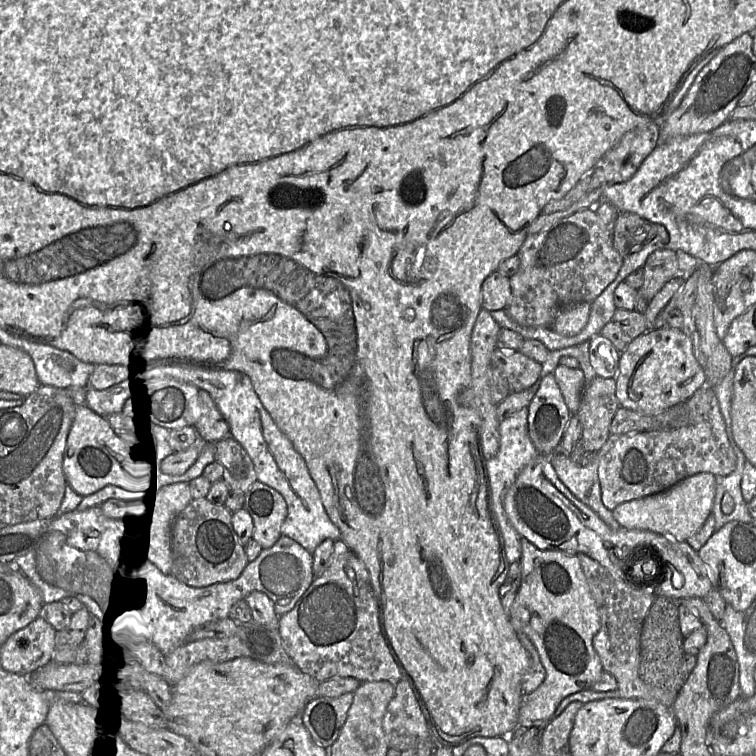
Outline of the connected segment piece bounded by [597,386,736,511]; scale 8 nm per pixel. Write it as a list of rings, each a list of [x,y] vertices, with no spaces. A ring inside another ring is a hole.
[[[703,386],[686,400],[689,425],[674,430],[610,435],[597,452],[603,505],[610,511],[622,503],[663,492],[698,473],[727,476],[736,467],[736,455],[726,434],[714,388]]]

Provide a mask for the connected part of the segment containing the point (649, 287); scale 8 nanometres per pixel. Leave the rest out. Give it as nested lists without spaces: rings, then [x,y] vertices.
[[[659,249],[652,252],[644,266],[641,293],[647,301],[651,301],[662,287],[678,275],[676,252],[671,249]]]

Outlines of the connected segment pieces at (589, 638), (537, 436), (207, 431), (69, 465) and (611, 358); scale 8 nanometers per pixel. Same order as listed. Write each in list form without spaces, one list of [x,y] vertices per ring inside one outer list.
[[[522,537],[521,549],[521,583],[509,617],[514,630],[524,633],[533,643],[546,676],[538,688],[524,696],[518,726],[544,729],[556,717],[555,710],[565,697],[590,689],[603,673],[593,648],[600,616],[577,556],[540,550]]]
[[[553,373],[547,374],[541,379],[528,406],[528,435],[539,454],[550,456],[557,449],[571,417],[572,414],[564,401]]]
[[[199,389],[201,417],[194,424],[203,444],[215,444],[230,437],[230,428],[208,392]]]
[[[87,405],[76,406],[75,417],[67,437],[63,470],[67,483],[82,497],[106,486],[131,491],[149,484],[153,479],[147,454],[145,457],[130,454],[116,439],[108,420],[92,411]]]
[[[601,334],[594,336],[590,340],[590,363],[597,376],[615,378],[618,372],[620,353],[621,352]]]

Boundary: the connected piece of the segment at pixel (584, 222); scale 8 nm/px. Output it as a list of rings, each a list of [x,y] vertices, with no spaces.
[[[594,208],[577,211],[539,233],[528,234],[517,256],[520,264],[515,274],[509,277],[511,298],[506,310],[512,320],[525,327],[551,327],[562,307],[583,302],[591,304],[615,279],[623,264],[623,257],[614,248],[613,237]]]

